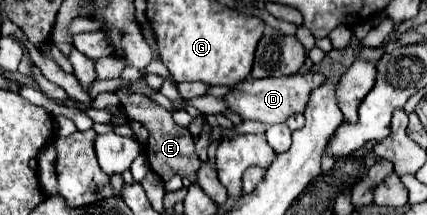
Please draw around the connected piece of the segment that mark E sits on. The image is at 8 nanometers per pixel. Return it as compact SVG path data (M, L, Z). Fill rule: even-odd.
M117 90L115 94L119 96L121 108L123 108L127 120L139 122L149 132L149 144L145 148L145 154L147 154L147 160L149 160L149 166L153 168L153 172L159 174L163 182L171 180L173 176L189 178L191 182L195 182L195 176L197 176L197 170L199 170L201 162L199 162L199 158L195 154L195 142L193 142L193 136L189 134L189 130L179 126L179 124L175 124L171 112L165 110L163 106L155 104L145 94L127 92L127 90Z

